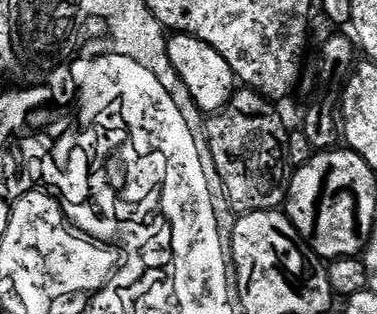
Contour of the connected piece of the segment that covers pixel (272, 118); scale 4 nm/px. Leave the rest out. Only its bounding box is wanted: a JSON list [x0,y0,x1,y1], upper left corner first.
[204,87,287,213]

